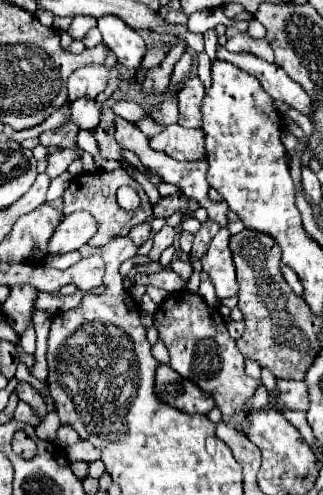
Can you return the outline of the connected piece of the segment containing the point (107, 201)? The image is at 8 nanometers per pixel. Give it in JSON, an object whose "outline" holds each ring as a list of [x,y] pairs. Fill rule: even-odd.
{"outline":[[[115,168],[111,172],[103,172],[101,170],[101,172],[93,172],[93,174],[75,176],[73,182],[69,184],[69,188],[63,194],[63,212],[69,214],[69,212],[75,212],[75,210],[87,210],[87,212],[91,212],[95,216],[97,224],[99,224],[97,234],[89,240],[91,246],[105,246],[115,236],[127,236],[133,226],[137,226],[141,222],[147,222],[153,216],[153,210],[149,208],[149,198],[143,192],[141,184],[137,184],[131,176],[127,176],[127,172],[123,168]],[[119,186],[133,186],[137,190],[137,194],[141,196],[141,204],[139,204],[137,210],[123,210],[117,204],[115,192],[117,192]]]}

